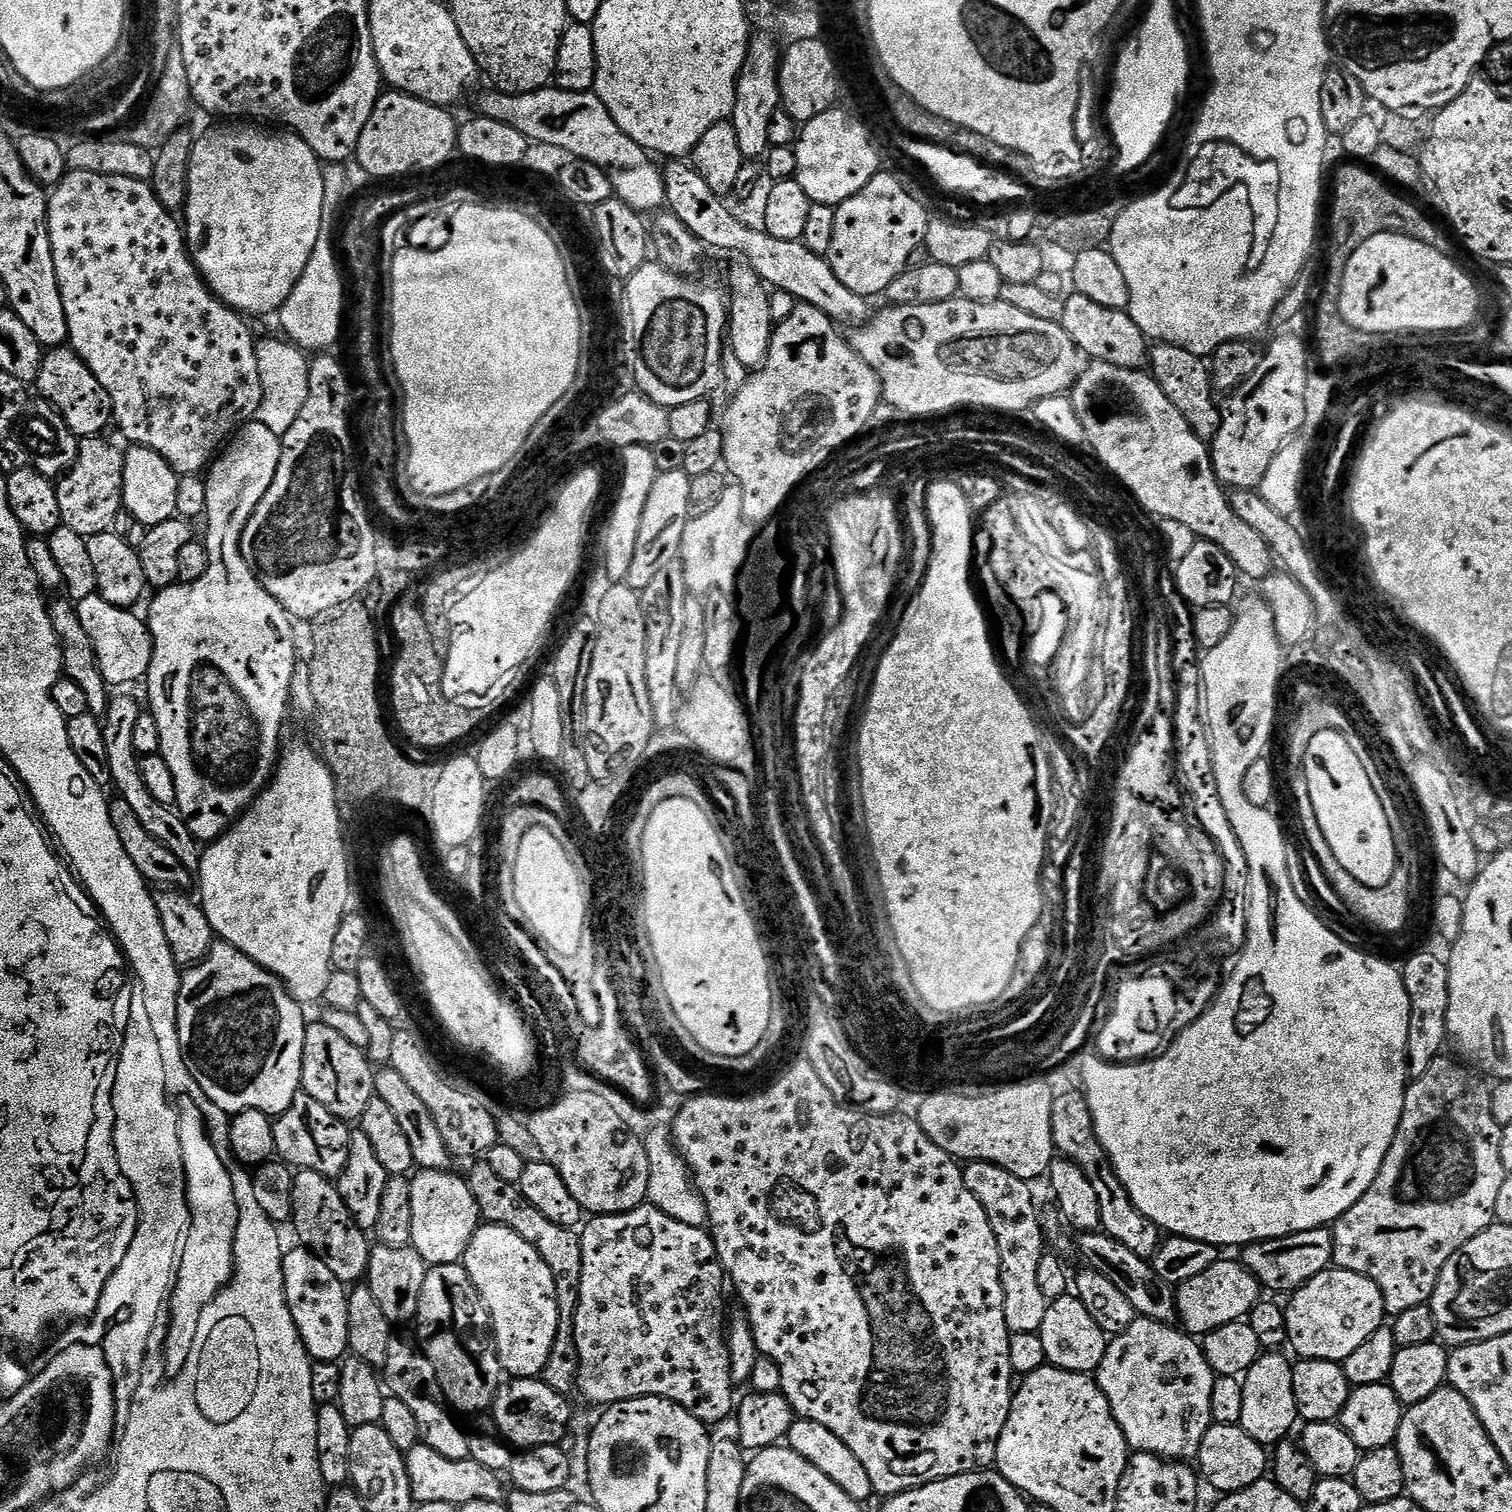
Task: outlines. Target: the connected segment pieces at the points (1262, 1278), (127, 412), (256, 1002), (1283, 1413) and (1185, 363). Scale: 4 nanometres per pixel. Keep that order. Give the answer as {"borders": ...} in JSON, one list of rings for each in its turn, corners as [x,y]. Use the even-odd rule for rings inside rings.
{"borders":[[[[1325,1226],[1314,1230],[1302,1230],[1282,1238],[1259,1240],[1253,1244],[1245,1244],[1242,1248],[1242,1263],[1250,1274],[1269,1293],[1276,1291],[1295,1292],[1310,1278],[1325,1272],[1332,1264],[1334,1254],[1334,1238],[1331,1227]]],[[[65,171],[48,197],[48,233],[50,250],[54,254],[54,270],[58,274],[58,290],[62,294],[62,306],[66,310],[70,346],[80,355],[82,362],[90,366],[94,378],[102,382],[102,390],[110,394],[115,427],[120,427],[120,432],[129,440],[129,445],[154,450],[180,476],[203,473],[217,453],[225,447],[229,437],[245,424],[257,419],[259,404],[263,400],[256,357],[258,340],[257,337],[252,337],[252,332],[248,329],[249,321],[241,313],[223,304],[208,289],[208,283],[188,253],[188,241],[184,238],[181,221],[173,213],[167,212],[162,202],[158,202],[151,183],[147,180],[104,173]]],[[[213,943],[197,964],[185,967],[178,990],[178,1042],[194,1082],[225,1114],[242,1110],[262,1110],[278,1117],[301,1092],[302,1050],[304,1049],[305,1009],[273,972],[254,962],[232,944]]],[[[1276,1350],[1265,1351],[1242,1377],[1244,1397],[1239,1425],[1248,1431],[1250,1438],[1265,1446],[1277,1445],[1289,1435],[1288,1431],[1298,1424],[1292,1377],[1293,1361],[1280,1355],[1284,1354]]],[[[1157,343],[1150,352],[1150,372],[1158,386],[1166,390],[1166,398],[1178,406],[1178,414],[1190,422],[1190,430],[1205,442],[1212,441],[1220,429],[1221,405],[1216,404],[1217,393],[1212,386],[1212,374],[1205,357],[1195,356],[1190,350],[1182,350],[1177,344]]]]}

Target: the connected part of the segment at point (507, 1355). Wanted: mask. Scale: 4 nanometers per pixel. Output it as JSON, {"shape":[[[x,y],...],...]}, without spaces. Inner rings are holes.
{"shape":[[[487,1222],[476,1229],[462,1263],[488,1308],[501,1369],[512,1378],[539,1377],[552,1353],[560,1321],[550,1266],[542,1262],[538,1250],[526,1238],[518,1238],[514,1230]]]}

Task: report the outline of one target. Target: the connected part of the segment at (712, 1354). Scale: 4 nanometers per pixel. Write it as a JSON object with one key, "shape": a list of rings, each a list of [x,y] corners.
{"shape":[[[641,1206],[629,1212],[619,1212],[613,1216],[592,1216],[589,1221],[588,1225],[586,1225],[587,1223],[583,1225],[580,1232],[582,1282],[578,1294],[578,1310],[574,1318],[574,1342],[578,1354],[576,1392],[579,1395],[584,1395],[590,1403],[600,1404],[599,1406],[617,1404],[620,1400],[637,1400],[643,1396],[657,1396],[682,1406],[706,1426],[713,1426],[712,1424],[726,1419],[727,1416],[729,1419],[734,1412],[734,1400],[732,1404],[734,1385],[730,1374],[728,1341],[725,1332],[726,1319],[724,1320],[726,1277],[711,1235],[704,1228],[686,1226],[686,1222],[678,1222],[674,1218],[670,1218],[670,1214],[662,1214],[662,1210],[651,1206]]]}

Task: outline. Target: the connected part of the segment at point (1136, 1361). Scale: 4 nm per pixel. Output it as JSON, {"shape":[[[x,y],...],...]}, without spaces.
{"shape":[[[1143,1318],[1136,1319],[1125,1332],[1119,1332],[1109,1339],[1106,1354],[1094,1373],[1095,1382],[1110,1402],[1110,1410],[1129,1449],[1181,1462],[1199,1457],[1202,1438],[1214,1423],[1210,1394],[1214,1390],[1216,1378],[1216,1373],[1206,1362],[1203,1347],[1189,1333],[1170,1324]]]}

